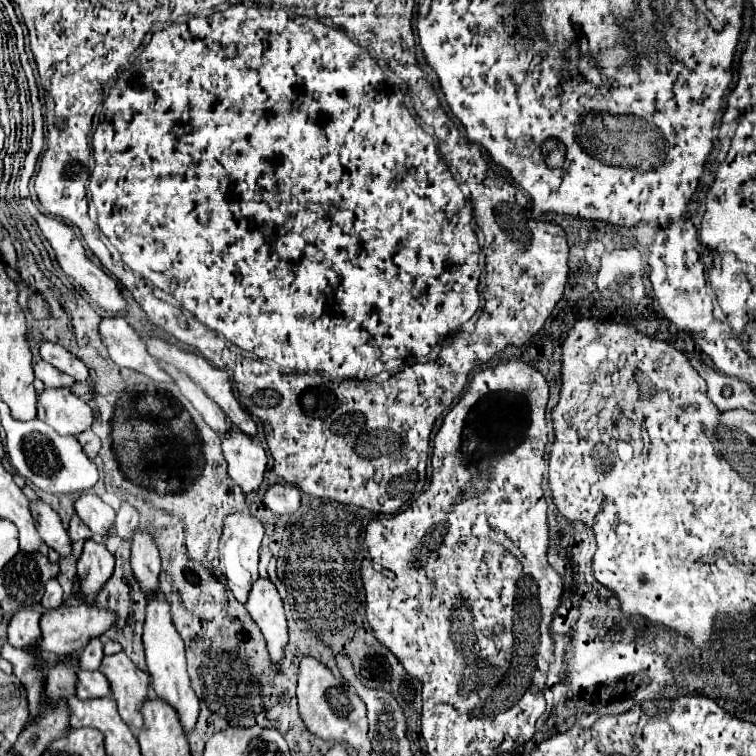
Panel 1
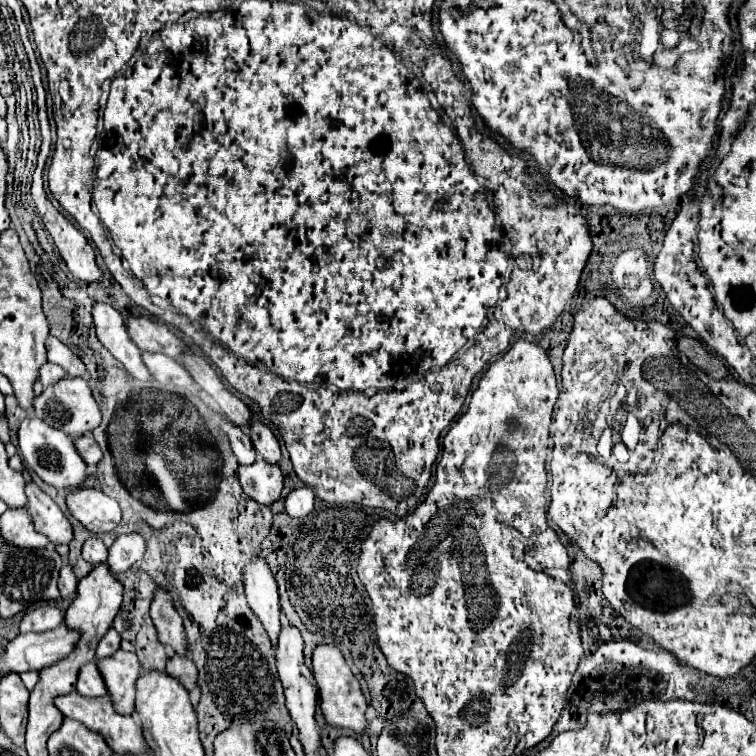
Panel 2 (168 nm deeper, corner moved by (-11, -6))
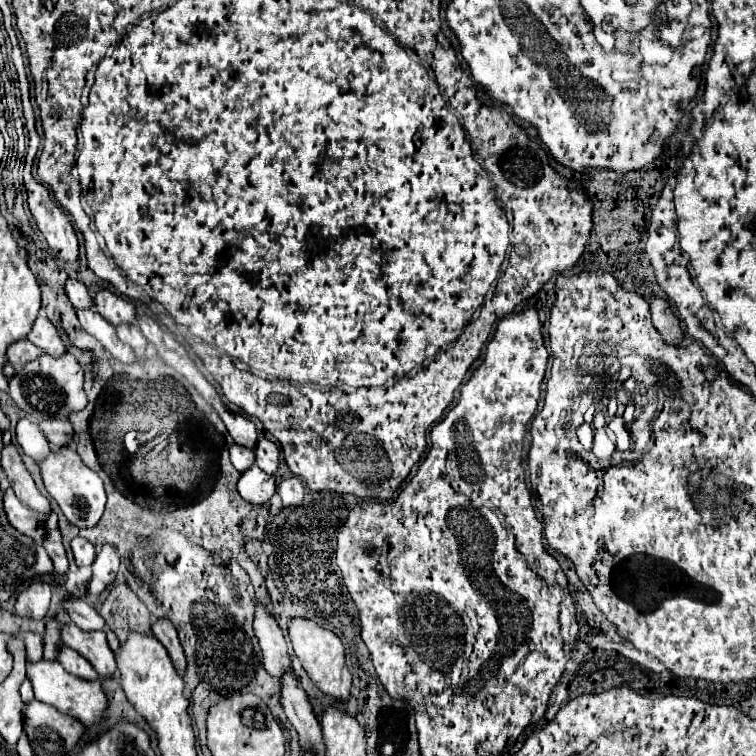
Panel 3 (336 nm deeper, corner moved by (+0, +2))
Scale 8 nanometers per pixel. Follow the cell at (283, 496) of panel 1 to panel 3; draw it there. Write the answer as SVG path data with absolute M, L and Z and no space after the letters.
M299 478L283 480L277 486L277 494L283 500L283 506L299 506L303 502L303 484Z

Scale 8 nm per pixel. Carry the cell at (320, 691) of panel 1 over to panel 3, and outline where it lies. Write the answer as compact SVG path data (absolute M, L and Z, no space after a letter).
M295 618L289 622L289 636L293 650L297 658L301 660L305 672L313 680L313 684L327 696L333 696L337 702L347 702L349 700L349 690L351 690L351 672L345 664L345 652L341 640L327 628L317 626L311 620L305 618Z

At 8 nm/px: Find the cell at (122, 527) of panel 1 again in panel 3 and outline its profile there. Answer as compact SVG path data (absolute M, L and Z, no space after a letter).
M103 544L95 562L93 562L93 576L89 580L87 592L101 594L115 578L119 570L119 554L113 544Z

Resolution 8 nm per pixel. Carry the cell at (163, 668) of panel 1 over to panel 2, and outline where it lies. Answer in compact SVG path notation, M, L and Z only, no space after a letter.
M174 654L172 660L168 660L166 670L174 678L178 678L188 690L198 688L198 684L196 684L196 666L192 664L192 660L188 656L176 656Z

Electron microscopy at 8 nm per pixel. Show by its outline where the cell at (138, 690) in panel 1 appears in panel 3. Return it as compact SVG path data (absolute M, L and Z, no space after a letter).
M73 622L63 626L63 644L77 650L97 670L101 678L113 678L117 672L115 654L107 644L105 632L83 632Z

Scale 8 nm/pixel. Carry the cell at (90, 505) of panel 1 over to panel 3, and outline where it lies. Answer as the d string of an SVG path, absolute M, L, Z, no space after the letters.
M69 446L53 452L39 466L41 466L45 490L59 504L65 518L79 528L93 528L101 520L103 510L105 510L105 502L107 502L107 496L103 490L103 480L99 478L99 474L93 472L91 468L87 468L83 464L83 460L79 458L79 454L75 454Z

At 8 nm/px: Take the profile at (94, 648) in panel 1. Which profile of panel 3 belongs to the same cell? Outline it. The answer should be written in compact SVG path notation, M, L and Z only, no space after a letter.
M63 596L63 608L69 612L71 620L85 632L91 630L105 630L105 620L85 602L85 600L75 600L75 598L67 598Z

